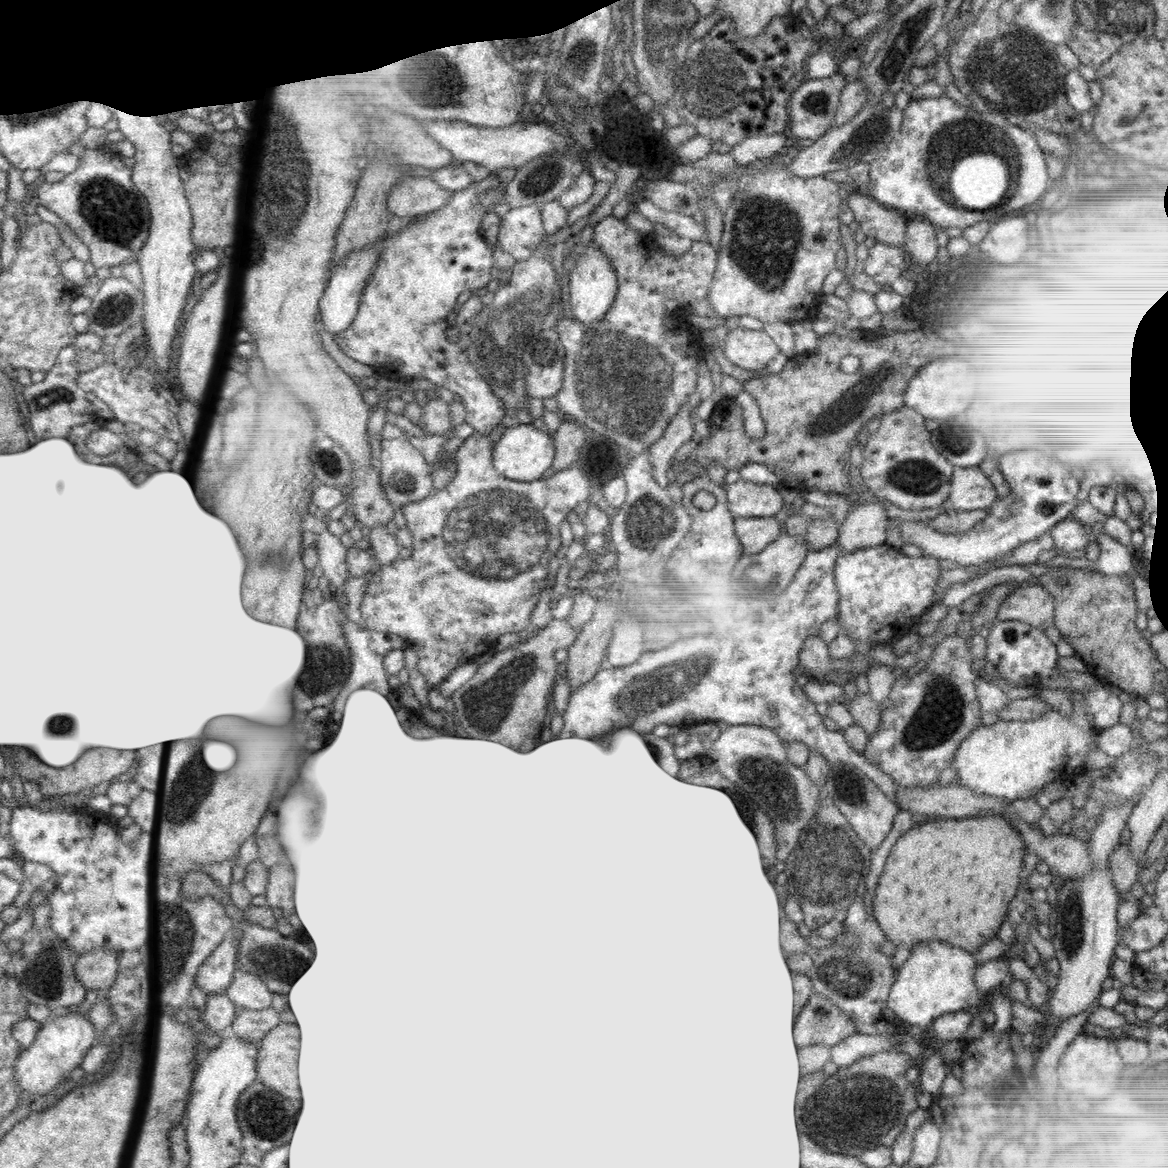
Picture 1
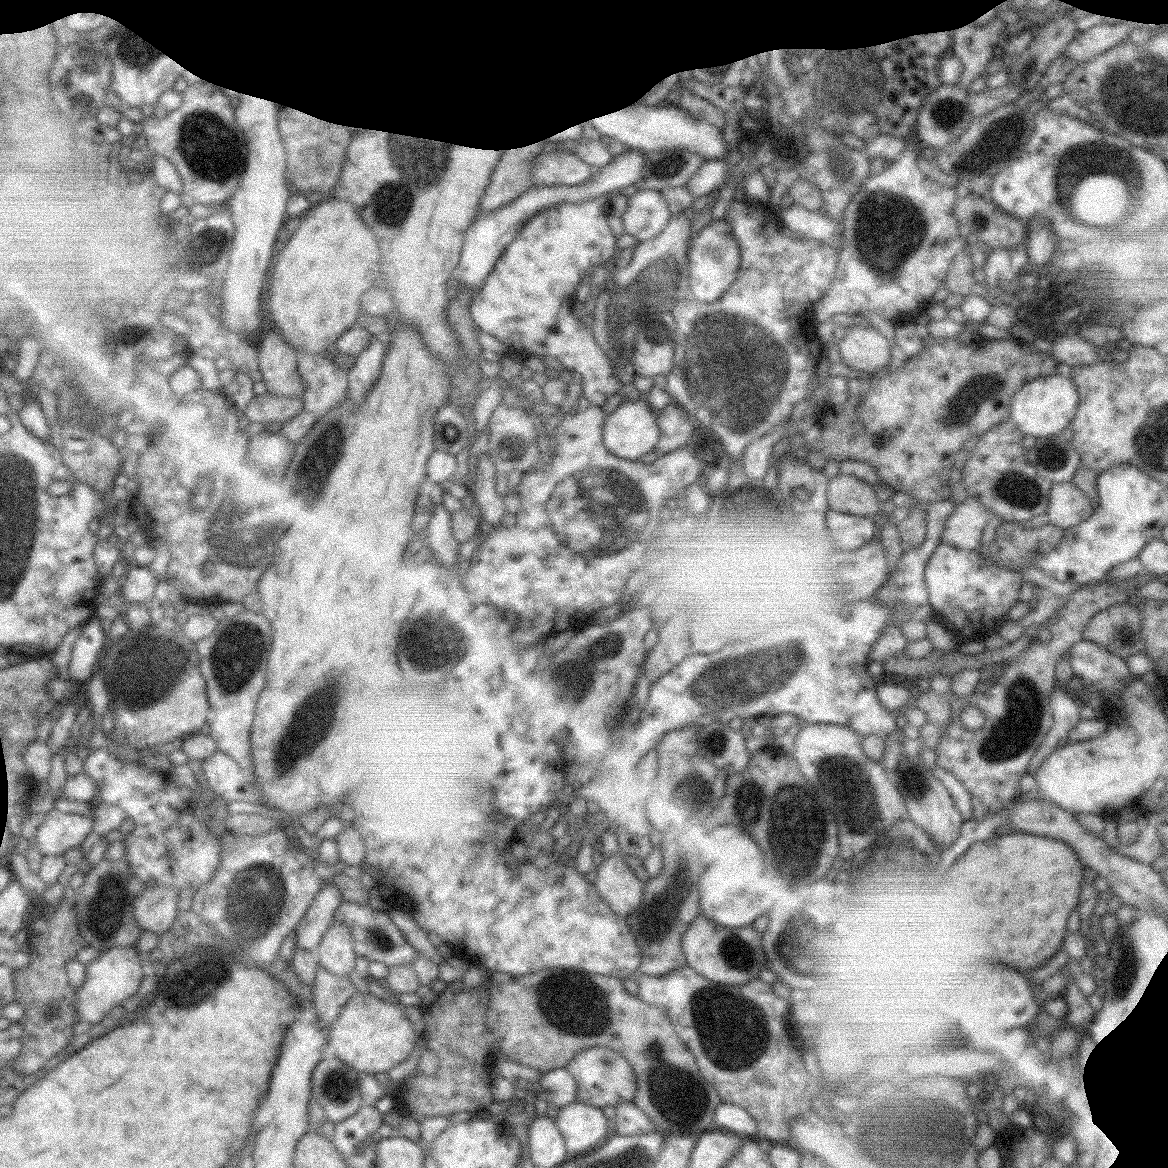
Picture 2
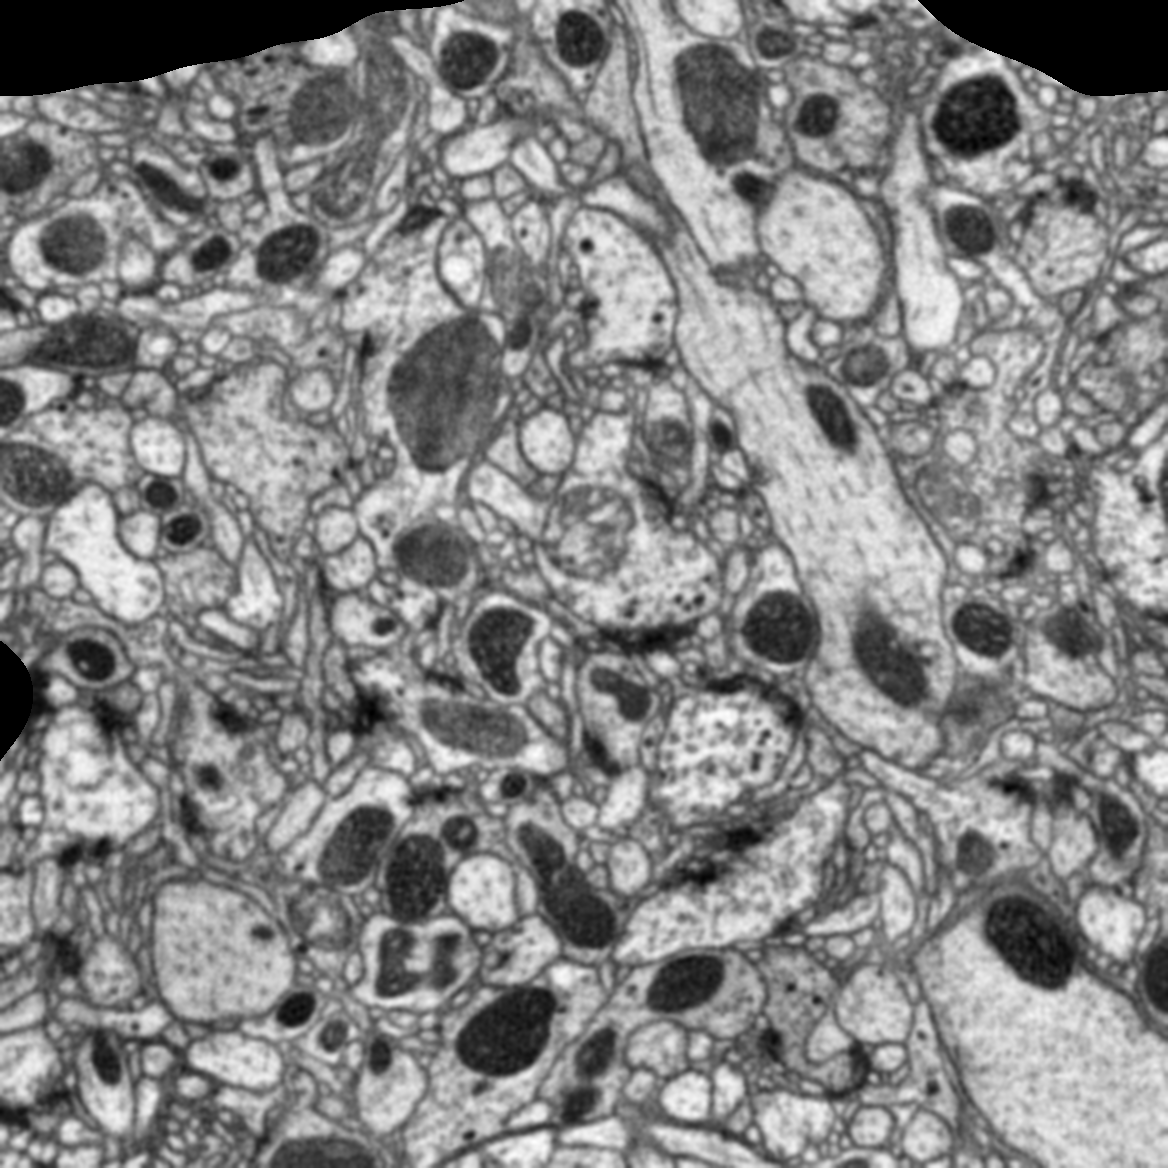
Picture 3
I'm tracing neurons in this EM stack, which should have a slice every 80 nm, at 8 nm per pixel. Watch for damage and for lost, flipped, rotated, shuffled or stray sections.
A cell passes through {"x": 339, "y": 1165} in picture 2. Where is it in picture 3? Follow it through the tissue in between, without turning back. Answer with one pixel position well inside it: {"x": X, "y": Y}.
{"x": 926, "y": 1135}

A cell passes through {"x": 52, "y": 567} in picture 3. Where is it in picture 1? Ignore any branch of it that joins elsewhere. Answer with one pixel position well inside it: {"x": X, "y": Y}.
{"x": 1070, "y": 536}

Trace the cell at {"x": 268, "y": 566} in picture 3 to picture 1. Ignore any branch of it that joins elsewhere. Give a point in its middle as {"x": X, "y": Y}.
{"x": 883, "y": 592}

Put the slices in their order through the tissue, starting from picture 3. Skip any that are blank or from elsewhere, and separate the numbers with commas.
3, 2, 1

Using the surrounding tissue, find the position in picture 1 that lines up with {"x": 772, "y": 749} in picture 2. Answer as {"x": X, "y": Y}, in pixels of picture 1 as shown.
{"x": 696, "y": 755}

